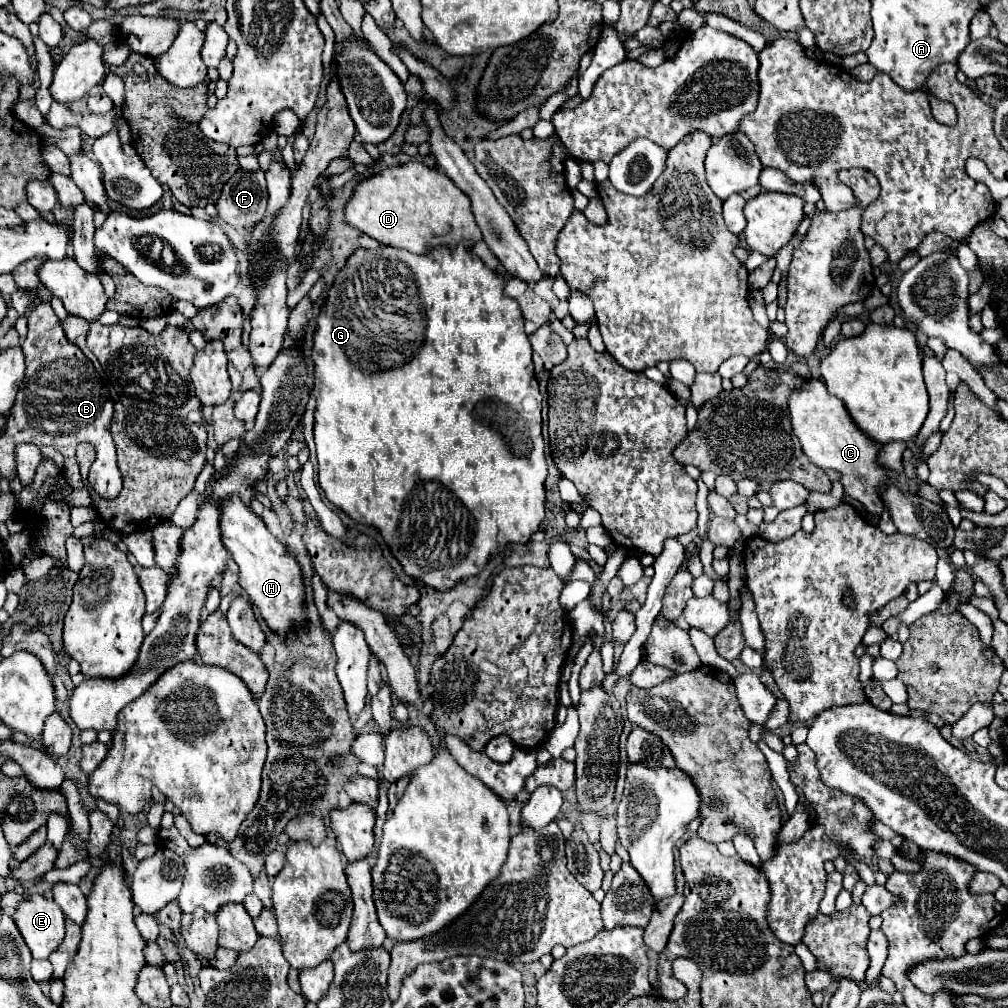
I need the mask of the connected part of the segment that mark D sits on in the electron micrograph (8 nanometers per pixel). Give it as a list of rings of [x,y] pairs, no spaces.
[[[420,161],[384,167],[382,171],[356,183],[354,193],[352,193],[350,201],[346,203],[344,217],[346,217],[348,225],[366,233],[368,237],[376,239],[382,245],[408,249],[412,253],[422,253],[422,255],[438,245],[456,247],[458,243],[464,243],[466,247],[472,247],[476,241],[482,239],[482,233],[470,211],[470,199],[448,179],[446,173],[442,173],[436,167],[426,167]]]

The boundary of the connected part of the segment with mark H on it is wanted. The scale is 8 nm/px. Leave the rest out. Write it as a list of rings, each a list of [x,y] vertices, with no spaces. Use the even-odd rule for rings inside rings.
[[[238,497],[222,501],[222,543],[232,553],[232,559],[240,567],[240,587],[248,593],[250,601],[260,609],[264,621],[278,635],[286,635],[296,625],[304,625],[304,585],[298,561],[264,525],[264,521]]]

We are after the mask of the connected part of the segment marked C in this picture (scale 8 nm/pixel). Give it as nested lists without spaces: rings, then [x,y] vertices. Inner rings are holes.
[[[808,377],[796,387],[788,399],[788,411],[792,421],[792,433],[798,437],[802,451],[810,459],[810,463],[820,469],[838,471],[842,475],[844,493],[856,501],[860,501],[868,513],[874,517],[882,517],[884,505],[878,497],[878,485],[884,485],[886,469],[876,463],[876,453],[880,445],[872,443],[850,419],[842,401],[826,391],[826,383],[816,377]]]

